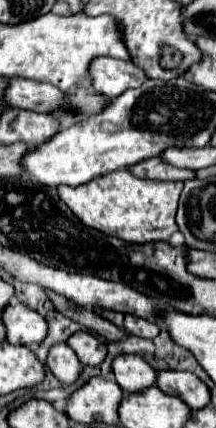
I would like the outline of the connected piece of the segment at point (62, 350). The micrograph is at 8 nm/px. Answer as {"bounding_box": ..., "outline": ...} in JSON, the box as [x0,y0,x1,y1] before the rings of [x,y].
{"bounding_box":[47,343,83,385],"outline":[[[57,343],[47,357],[47,367],[53,371],[53,375],[63,383],[71,385],[81,377],[83,363],[79,357],[75,357],[75,351],[69,349],[67,343]]]}

